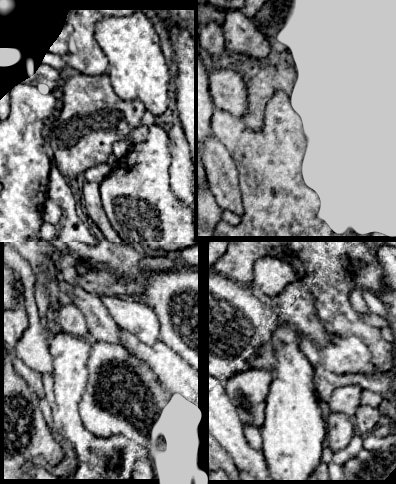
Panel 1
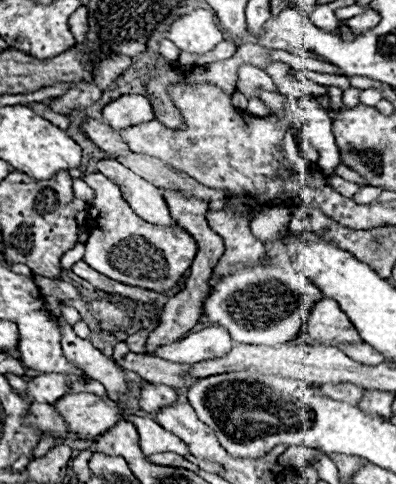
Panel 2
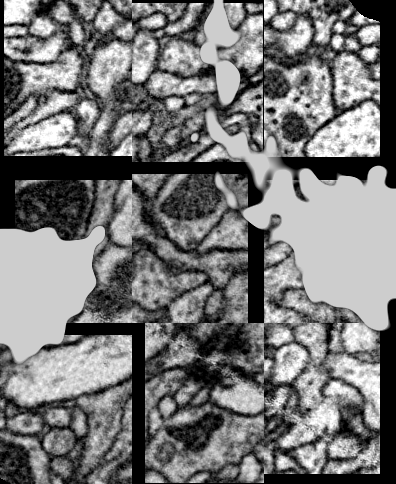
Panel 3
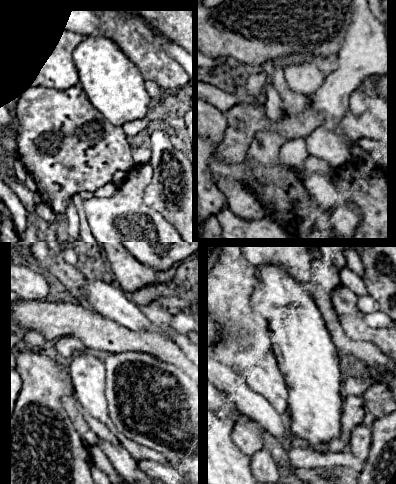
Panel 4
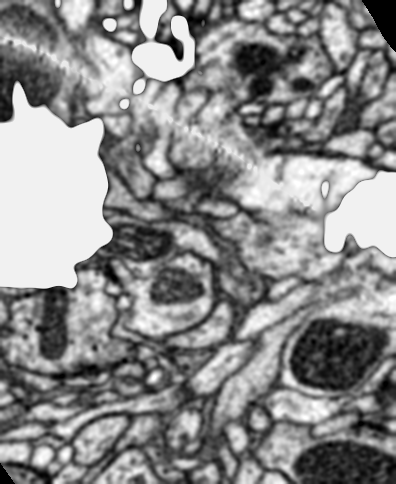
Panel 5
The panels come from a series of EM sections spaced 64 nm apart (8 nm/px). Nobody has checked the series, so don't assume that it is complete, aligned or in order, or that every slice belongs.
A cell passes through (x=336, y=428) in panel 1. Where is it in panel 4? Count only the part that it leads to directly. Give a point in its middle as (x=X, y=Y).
(x=361, y=438)

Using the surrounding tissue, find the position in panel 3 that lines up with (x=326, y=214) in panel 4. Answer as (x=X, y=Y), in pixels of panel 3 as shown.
(x=247, y=375)

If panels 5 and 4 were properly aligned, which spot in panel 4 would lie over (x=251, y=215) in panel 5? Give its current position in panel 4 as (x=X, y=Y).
(x=251, y=280)

